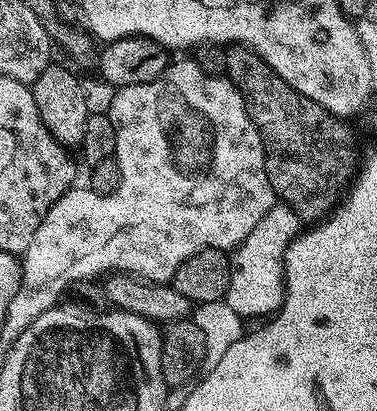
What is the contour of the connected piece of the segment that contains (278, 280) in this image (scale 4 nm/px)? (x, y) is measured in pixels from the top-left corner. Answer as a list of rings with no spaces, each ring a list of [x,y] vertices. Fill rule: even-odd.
[[[276,202],[272,210],[260,220],[256,230],[244,238],[238,247],[229,253],[230,281],[226,301],[236,314],[243,318],[262,316],[269,318],[277,313],[282,299],[286,296],[286,251],[300,231],[300,221],[287,204]]]

